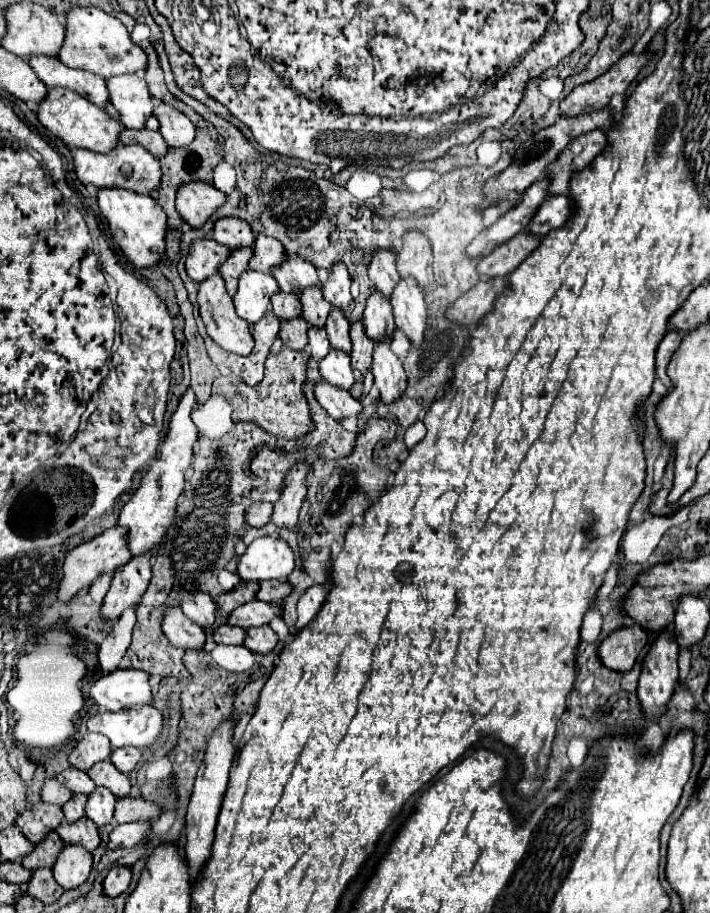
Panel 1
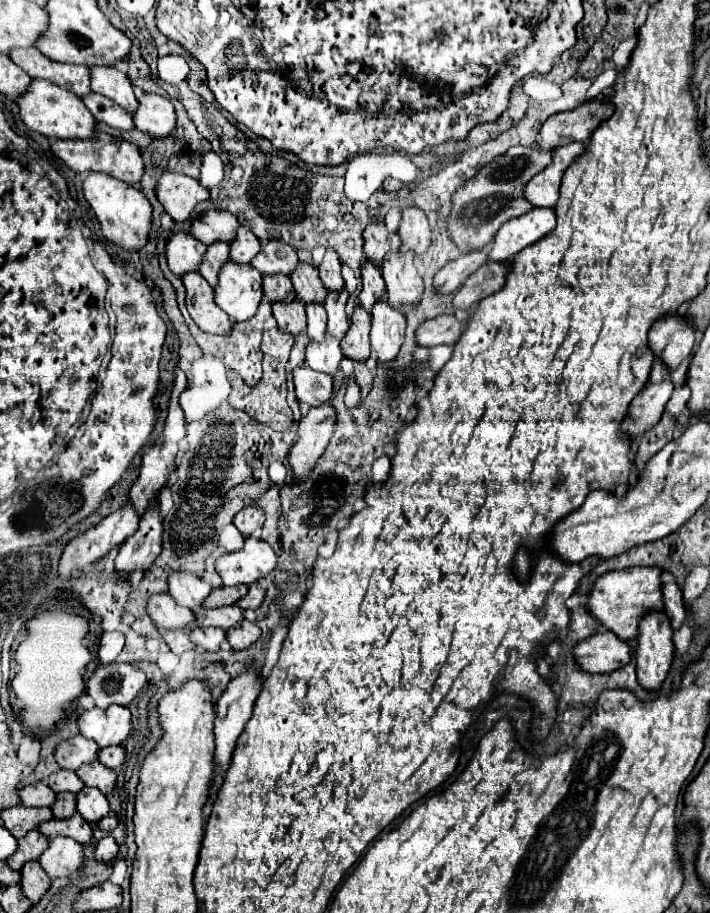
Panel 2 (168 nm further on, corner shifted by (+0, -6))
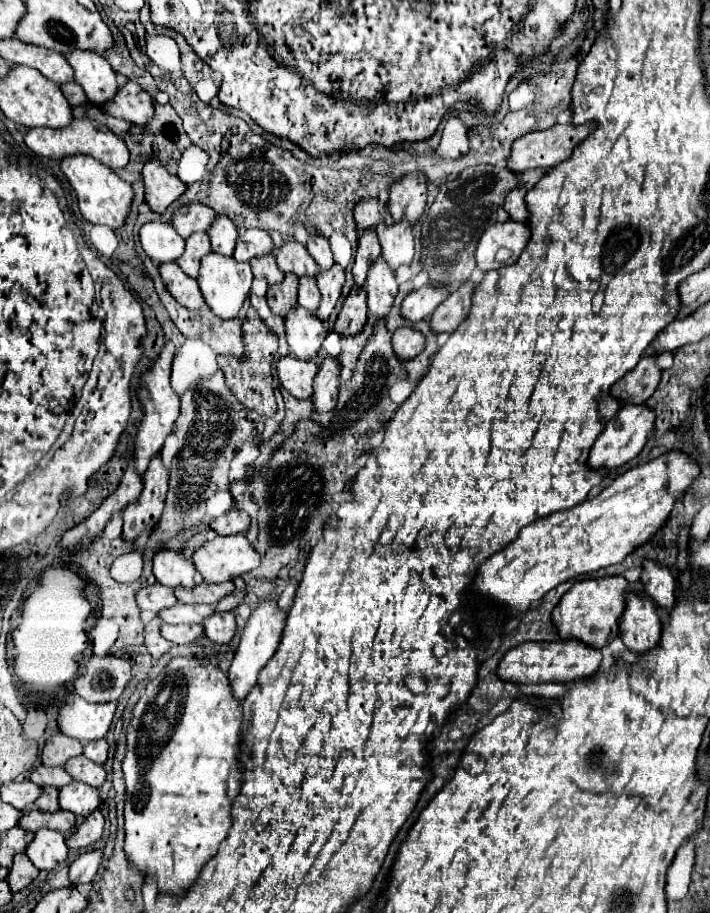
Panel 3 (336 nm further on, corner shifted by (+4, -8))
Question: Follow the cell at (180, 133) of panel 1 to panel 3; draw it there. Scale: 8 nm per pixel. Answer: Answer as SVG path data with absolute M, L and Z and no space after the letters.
M128 81L118 87L114 99L104 103L104 109L108 115L124 119L132 125L148 125L154 113L154 99L138 83Z

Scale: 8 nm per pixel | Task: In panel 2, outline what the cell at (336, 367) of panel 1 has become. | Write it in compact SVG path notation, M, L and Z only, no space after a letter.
M326 335L322 341L308 341L306 345L306 365L314 371L324 371L328 375L334 375L338 371L342 351L338 345L338 339L332 335Z

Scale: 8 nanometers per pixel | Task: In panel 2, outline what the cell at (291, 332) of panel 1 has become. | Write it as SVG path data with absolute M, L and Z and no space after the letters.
M294 299L290 303L276 301L276 303L272 303L272 313L282 331L288 331L290 335L298 335L304 331L304 323L306 323L304 301L300 301L300 299Z

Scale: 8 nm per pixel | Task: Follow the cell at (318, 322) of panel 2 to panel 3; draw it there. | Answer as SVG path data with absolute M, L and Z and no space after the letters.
M302 277L298 285L298 303L308 309L308 313L316 313L316 307L320 307L320 291L316 281L312 277Z

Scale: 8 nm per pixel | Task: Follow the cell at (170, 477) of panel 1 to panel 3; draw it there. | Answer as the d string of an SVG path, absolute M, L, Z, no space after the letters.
M166 341L166 345L162 347L162 353L158 355L158 361L154 363L154 367L142 377L140 381L140 389L138 395L142 397L142 407L144 407L144 419L140 423L138 429L138 437L136 437L136 451L134 451L134 467L136 473L142 477L142 473L148 469L148 463L152 461L154 455L160 453L160 449L164 447L166 437L172 433L174 423L178 419L180 413L180 401L176 397L176 393L170 387L170 373L172 373L172 359L174 359L174 345L170 341Z

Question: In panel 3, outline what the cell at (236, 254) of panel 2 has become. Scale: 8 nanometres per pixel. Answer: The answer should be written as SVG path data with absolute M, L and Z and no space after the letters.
M218 215L218 219L214 221L208 235L212 241L214 253L232 257L232 253L236 249L236 241L238 241L238 229L226 215Z

